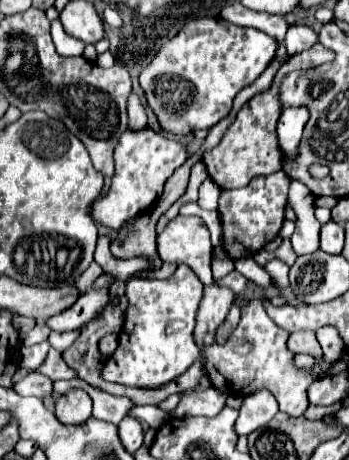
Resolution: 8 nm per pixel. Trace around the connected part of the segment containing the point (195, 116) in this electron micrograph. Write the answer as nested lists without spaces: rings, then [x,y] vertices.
[[[195,19],[161,45],[153,61],[141,71],[139,83],[161,129],[185,137],[219,123],[231,111],[235,95],[269,67],[277,47],[277,39],[259,29],[239,27],[225,19]]]

